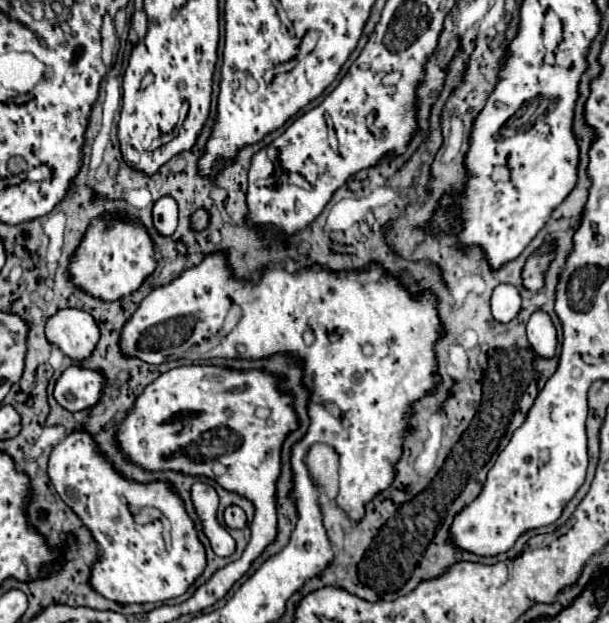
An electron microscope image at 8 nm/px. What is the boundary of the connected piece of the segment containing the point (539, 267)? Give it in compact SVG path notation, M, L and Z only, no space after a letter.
M545 241L539 249L535 249L523 267L521 279L523 279L523 287L529 291L539 291L545 285L545 273L551 265L551 261L555 259L555 243L553 241Z

